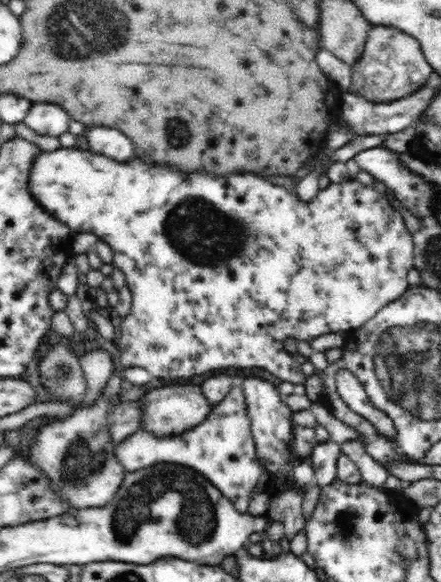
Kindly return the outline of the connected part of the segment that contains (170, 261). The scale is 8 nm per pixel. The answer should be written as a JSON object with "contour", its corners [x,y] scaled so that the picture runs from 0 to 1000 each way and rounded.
{"contour":[[[181,249],[163,254],[138,253],[134,258],[95,259],[79,268],[75,282],[70,282],[70,292],[66,292],[66,330],[73,333],[88,354],[93,354],[109,368],[116,368],[127,375],[129,380],[145,383],[154,388],[166,400],[206,400],[224,407],[224,412],[238,416],[252,424],[256,431],[256,450],[254,455],[274,464],[283,471],[283,481],[299,505],[299,524],[288,543],[279,545],[274,555],[274,581],[265,586],[265,596],[270,605],[270,625],[279,632],[315,631],[327,632],[333,639],[340,639],[351,649],[367,649],[367,653],[401,653],[401,649],[433,649],[433,646],[456,646],[456,643],[469,643],[469,639],[524,639],[524,632],[537,632],[537,637],[553,637],[556,632],[592,632],[592,636],[605,636],[605,639],[619,639],[619,646],[637,649],[642,656],[660,656],[673,668],[687,663],[692,653],[701,649],[687,643],[676,632],[676,625],[662,617],[658,607],[646,601],[646,584],[662,579],[673,586],[703,588],[735,574],[762,572],[769,569],[789,570],[796,565],[810,565],[823,560],[839,546],[846,546],[850,540],[859,536],[871,526],[878,526],[887,517],[900,515],[925,495],[927,488],[923,474],[927,467],[939,460],[939,418],[934,412],[934,402],[927,400],[918,388],[916,376],[898,368],[891,354],[880,345],[880,340],[853,326],[846,320],[832,320],[819,316],[805,306],[791,306],[785,311],[771,314],[746,314],[746,318],[726,326],[719,337],[703,347],[687,347],[678,342],[669,330],[660,330],[649,320],[630,320],[628,316],[615,314],[610,308],[592,304],[585,299],[571,296],[558,297],[524,297],[510,302],[483,301],[483,297],[460,297],[456,294],[442,294],[438,297],[417,297],[401,287],[383,289],[383,285],[361,285],[361,282],[329,282],[320,275],[297,275],[297,278],[265,278],[263,275],[243,271],[224,263],[202,259],[195,251]]]}

